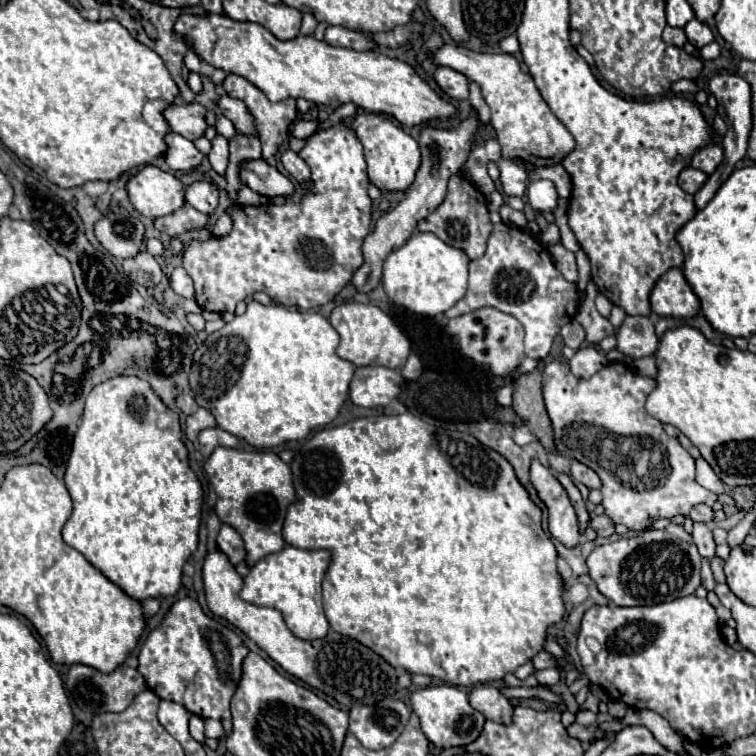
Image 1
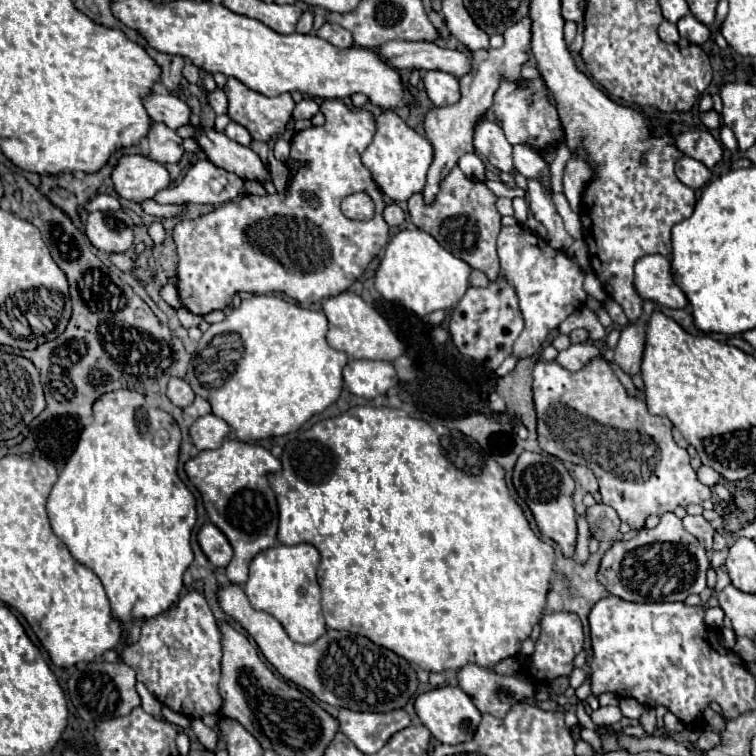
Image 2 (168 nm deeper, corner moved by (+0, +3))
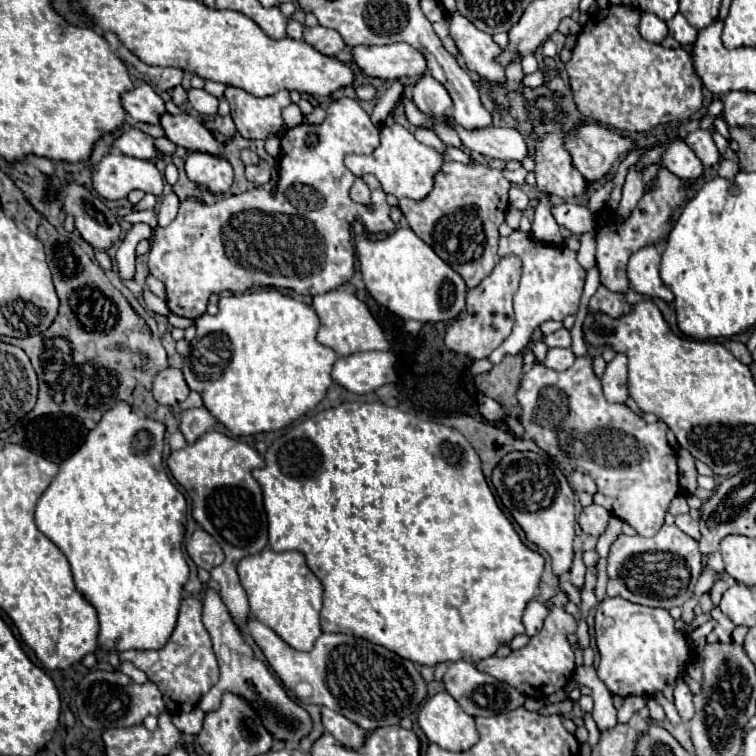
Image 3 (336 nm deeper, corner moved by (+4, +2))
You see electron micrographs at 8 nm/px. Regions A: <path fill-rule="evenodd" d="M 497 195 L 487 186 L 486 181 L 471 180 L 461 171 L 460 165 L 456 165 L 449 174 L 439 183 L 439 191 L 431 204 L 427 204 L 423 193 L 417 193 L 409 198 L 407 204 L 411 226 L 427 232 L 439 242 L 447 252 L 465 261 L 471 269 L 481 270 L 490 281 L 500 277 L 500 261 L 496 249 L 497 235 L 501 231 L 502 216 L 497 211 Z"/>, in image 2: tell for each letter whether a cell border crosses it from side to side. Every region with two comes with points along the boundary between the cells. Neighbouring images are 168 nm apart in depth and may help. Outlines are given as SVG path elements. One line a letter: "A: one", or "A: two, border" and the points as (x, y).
A: one

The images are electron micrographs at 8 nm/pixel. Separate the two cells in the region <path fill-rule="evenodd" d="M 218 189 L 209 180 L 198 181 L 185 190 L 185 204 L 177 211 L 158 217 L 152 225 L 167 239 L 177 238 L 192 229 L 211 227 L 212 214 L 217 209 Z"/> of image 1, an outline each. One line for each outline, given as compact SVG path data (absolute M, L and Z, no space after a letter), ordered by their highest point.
M209 180L193 183L185 190L185 202L210 217L217 209L218 199L218 189Z
M185 202L177 211L153 220L152 225L162 236L167 233L167 239L171 239L173 237L177 238L192 229L201 230L211 227L211 223L212 218L210 216L200 213L200 211Z

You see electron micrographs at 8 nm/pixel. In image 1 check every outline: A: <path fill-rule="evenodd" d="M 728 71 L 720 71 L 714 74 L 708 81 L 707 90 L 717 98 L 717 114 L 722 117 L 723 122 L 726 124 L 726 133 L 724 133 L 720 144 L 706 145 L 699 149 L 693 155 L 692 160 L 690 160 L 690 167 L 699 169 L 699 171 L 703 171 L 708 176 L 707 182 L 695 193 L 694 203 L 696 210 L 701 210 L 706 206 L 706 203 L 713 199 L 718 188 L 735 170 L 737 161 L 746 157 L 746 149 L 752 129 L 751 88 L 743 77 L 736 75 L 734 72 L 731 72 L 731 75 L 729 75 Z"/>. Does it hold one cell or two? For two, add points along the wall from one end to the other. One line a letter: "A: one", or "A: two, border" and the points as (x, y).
A: two, border (721, 144), (724, 156), (716, 166), (716, 169), (708, 176)

